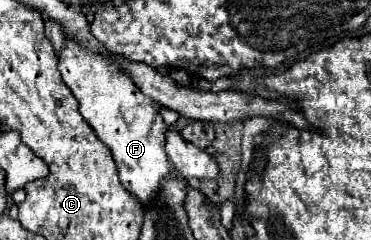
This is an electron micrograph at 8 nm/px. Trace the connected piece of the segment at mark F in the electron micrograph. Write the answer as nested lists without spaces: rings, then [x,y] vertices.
[[[66,38],[66,48],[60,52],[58,68],[80,104],[80,114],[110,148],[122,186],[142,202],[142,208],[148,206],[148,198],[156,194],[156,186],[172,172],[172,164],[164,154],[164,132],[168,126],[158,114],[160,104],[144,96],[108,58],[84,50],[70,38]]]

